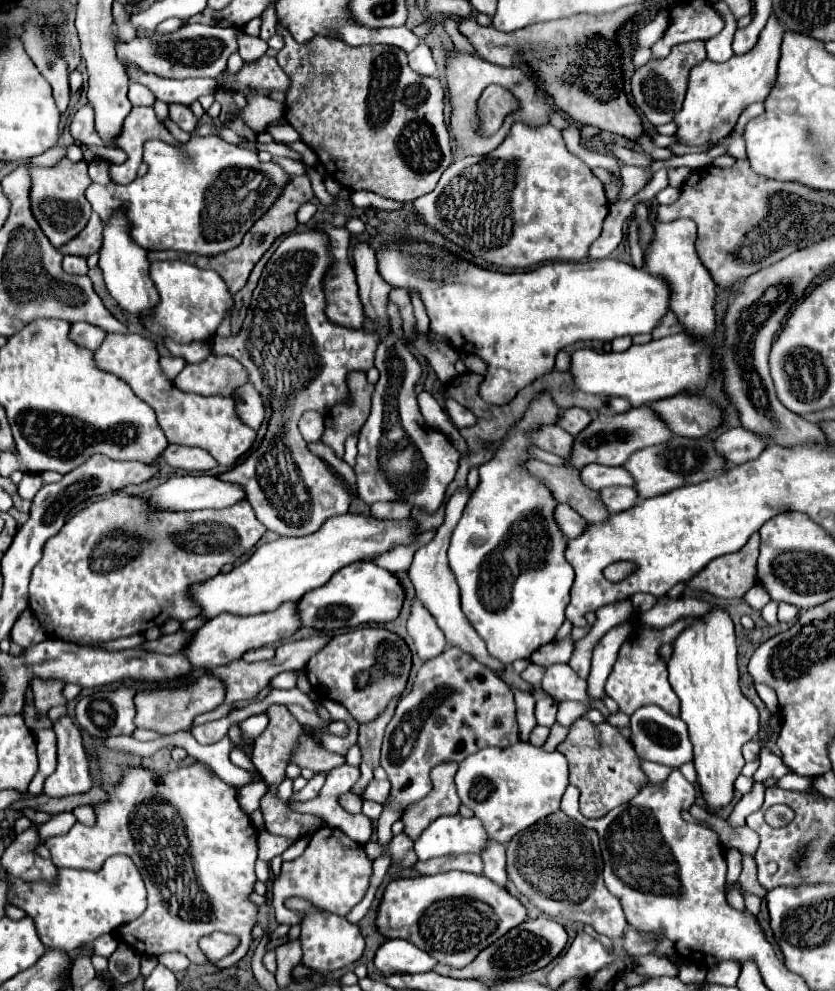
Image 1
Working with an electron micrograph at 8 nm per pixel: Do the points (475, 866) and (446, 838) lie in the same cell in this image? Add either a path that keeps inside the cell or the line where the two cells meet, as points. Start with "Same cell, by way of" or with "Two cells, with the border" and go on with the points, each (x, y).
Two cells, with the border (418, 861), (431, 861), (433, 858), (440, 858), (451, 854), (479, 853)

